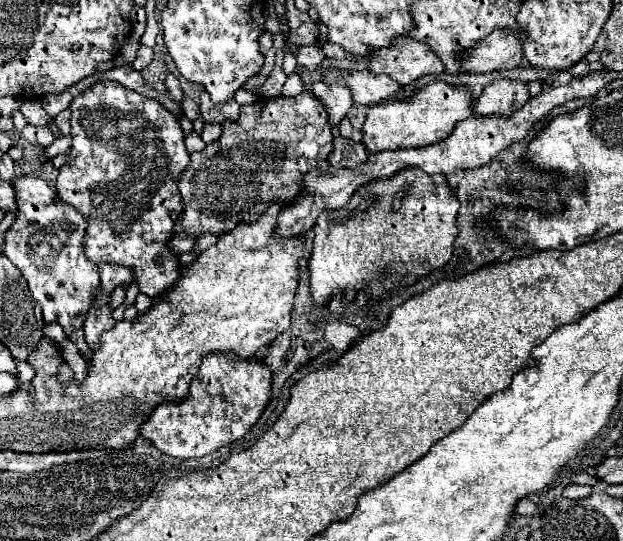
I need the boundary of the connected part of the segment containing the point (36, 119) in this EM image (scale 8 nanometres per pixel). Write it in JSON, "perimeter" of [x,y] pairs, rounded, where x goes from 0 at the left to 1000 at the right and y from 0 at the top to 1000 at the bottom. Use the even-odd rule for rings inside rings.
{"perimeter":[[[40,183],[32,198],[32,205],[45,222],[47,229],[72,235],[79,231],[82,216],[69,201],[66,189],[56,183]]]}

